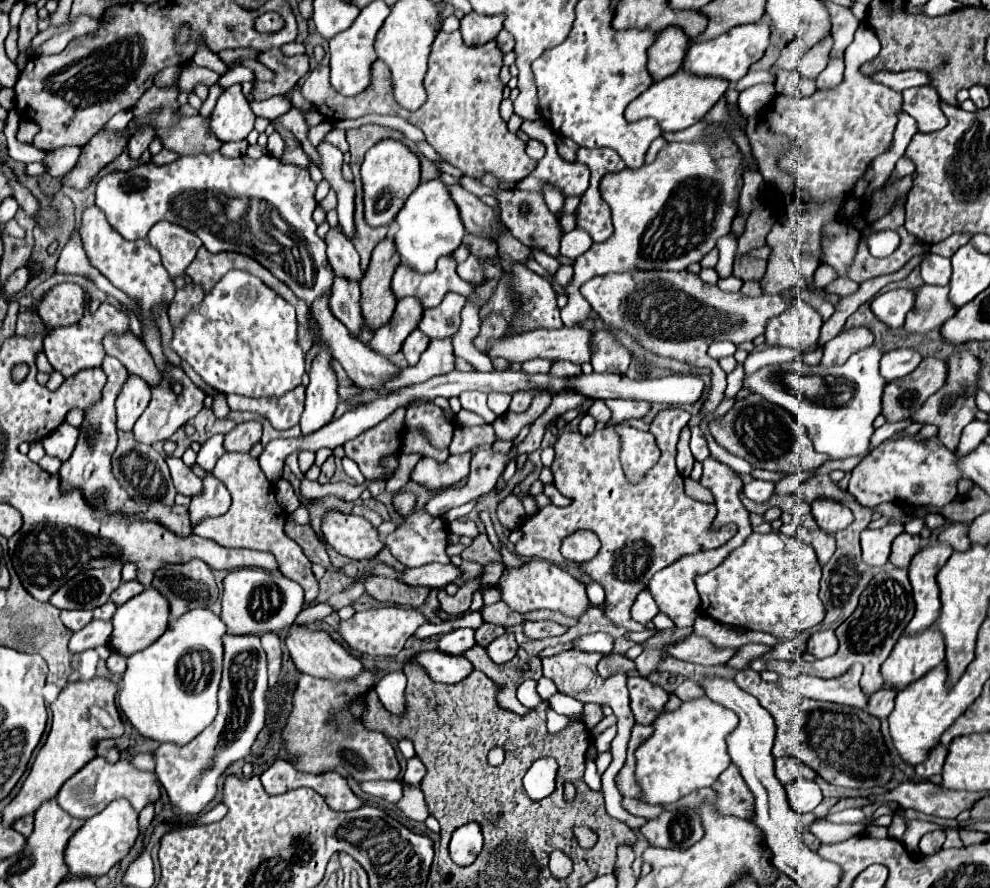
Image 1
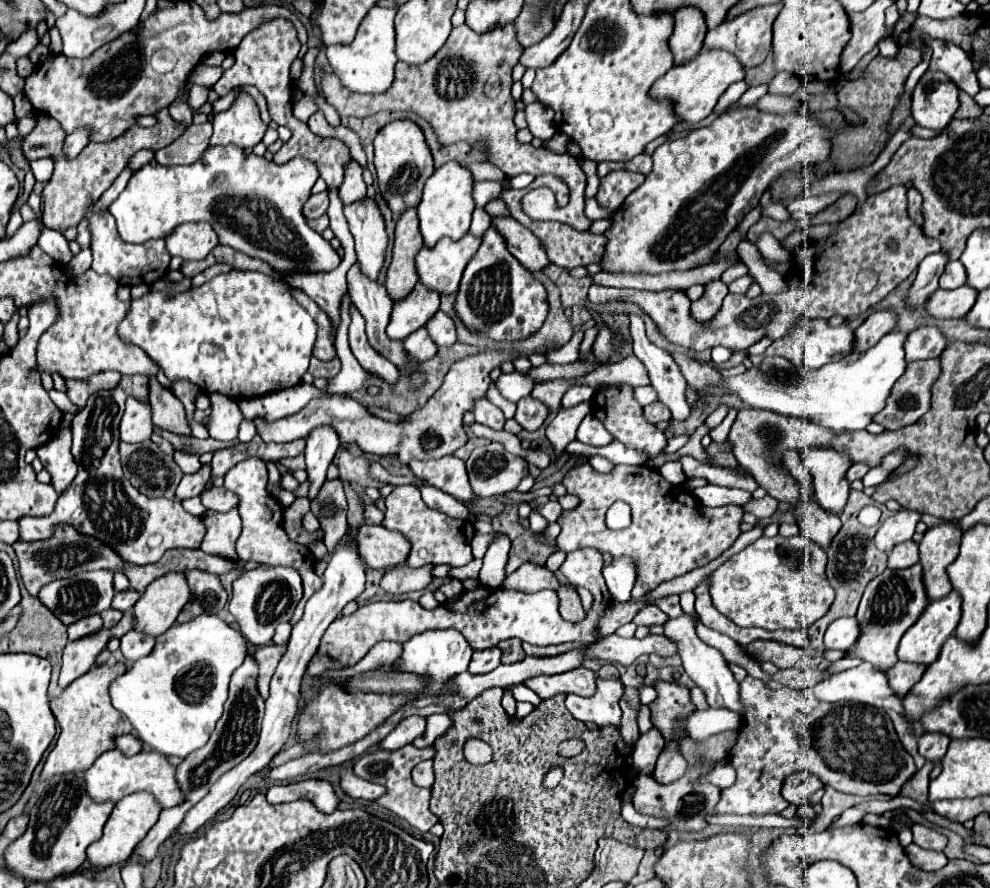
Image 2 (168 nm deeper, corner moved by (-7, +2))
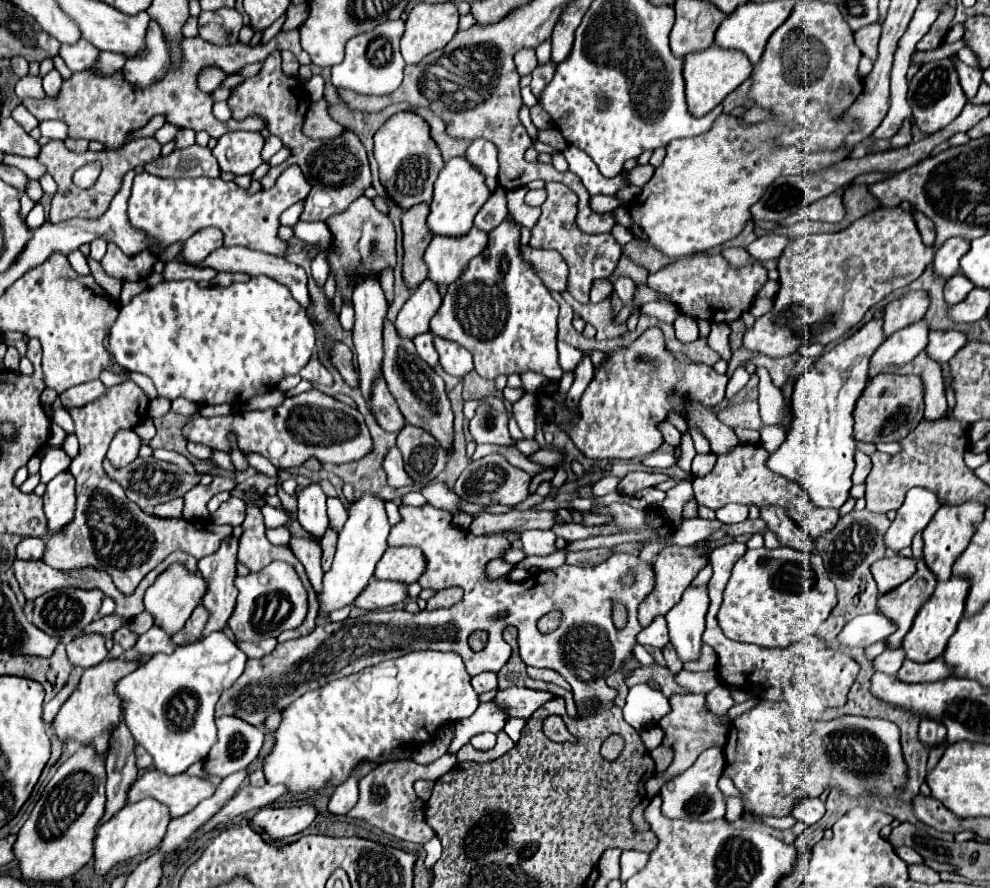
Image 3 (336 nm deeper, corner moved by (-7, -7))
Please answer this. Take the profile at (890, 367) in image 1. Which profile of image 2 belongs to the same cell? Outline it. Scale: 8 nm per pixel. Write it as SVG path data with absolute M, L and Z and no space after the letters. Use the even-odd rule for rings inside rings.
M919 326L913 330L905 342L905 358L907 362L939 358L939 354L947 348L949 340L935 326Z

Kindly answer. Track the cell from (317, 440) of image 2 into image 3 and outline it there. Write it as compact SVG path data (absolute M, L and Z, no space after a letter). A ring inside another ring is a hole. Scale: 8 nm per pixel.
M311 481L307 487L303 487L297 493L297 501L299 501L299 511L297 511L299 523L303 525L305 531L309 531L321 539L329 525L325 493L323 493L321 485L317 481Z

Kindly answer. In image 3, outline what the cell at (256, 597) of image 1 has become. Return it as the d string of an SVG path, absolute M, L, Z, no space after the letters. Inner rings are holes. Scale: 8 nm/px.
M275 561L247 577L237 577L235 587L239 589L239 597L229 617L229 627L239 641L257 643L267 637L277 637L285 629L299 627L307 615L307 591L295 569L283 561Z

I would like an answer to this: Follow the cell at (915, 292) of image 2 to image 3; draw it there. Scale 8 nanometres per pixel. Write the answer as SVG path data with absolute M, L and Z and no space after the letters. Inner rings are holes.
M953 237L949 239L941 249L935 251L935 261L933 261L933 271L939 277L949 279L959 271L959 259L969 251L969 241Z

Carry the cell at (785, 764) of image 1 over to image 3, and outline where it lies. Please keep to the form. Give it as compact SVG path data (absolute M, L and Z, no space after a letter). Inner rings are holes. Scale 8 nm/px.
M803 797L799 799L799 803L795 803L791 815L797 821L803 821L805 825L815 825L825 813L825 803L819 799L811 799L811 797Z

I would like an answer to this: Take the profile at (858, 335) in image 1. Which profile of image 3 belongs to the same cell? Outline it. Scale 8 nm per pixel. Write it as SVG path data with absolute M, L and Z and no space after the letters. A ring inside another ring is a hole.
M921 291L907 293L905 297L889 303L883 311L883 331L885 335L891 335L915 321L921 321L927 311L927 295Z

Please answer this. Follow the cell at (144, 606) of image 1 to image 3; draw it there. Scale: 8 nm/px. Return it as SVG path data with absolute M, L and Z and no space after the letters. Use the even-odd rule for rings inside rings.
M175 563L167 571L163 571L157 581L147 589L145 593L145 609L153 615L155 625L161 627L169 637L173 637L189 619L193 609L201 603L201 597L205 593L205 581L199 573L189 573L183 565Z

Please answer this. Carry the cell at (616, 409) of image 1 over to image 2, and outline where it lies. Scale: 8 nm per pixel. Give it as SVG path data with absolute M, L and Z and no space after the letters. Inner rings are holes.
M653 402L653 404L645 406L643 410L645 410L645 418L651 424L657 424L661 420L671 420L671 412L669 412L669 408L663 402Z

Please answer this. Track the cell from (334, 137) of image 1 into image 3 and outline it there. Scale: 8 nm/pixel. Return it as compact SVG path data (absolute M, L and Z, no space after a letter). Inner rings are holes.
M361 195L361 199L355 199L355 203L351 203L351 207L347 207L347 211L341 211L339 215L331 215L331 219L327 219L327 225L333 233L333 239L335 239L335 251L329 251L329 263L331 263L331 269L337 273L337 285L343 289L343 297L351 297L351 289L347 289L349 281L345 277L345 269L351 267L353 271L353 281L351 285L355 283L355 277L359 273L367 273L367 271L373 271L373 273L381 273L387 265L395 267L395 229L393 229L393 223L387 215L379 213L371 199L367 199L365 195Z

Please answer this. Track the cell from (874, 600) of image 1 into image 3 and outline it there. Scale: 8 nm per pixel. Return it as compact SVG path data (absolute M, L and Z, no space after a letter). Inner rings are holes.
M919 561L917 571L911 579L895 587L893 591L887 591L887 595L881 595L877 601L877 611L881 615L887 615L897 625L897 631L887 637L887 649L901 647L903 637L909 633L915 615L923 607L923 603L929 601L937 585L935 575L929 571L929 567Z

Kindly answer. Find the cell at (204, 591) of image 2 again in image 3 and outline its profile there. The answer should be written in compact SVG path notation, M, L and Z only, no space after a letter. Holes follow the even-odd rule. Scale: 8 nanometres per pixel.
M199 605L199 607L193 611L193 615L187 619L185 627L173 637L175 645L187 645L187 643L191 643L191 641L197 641L197 639L201 637L203 629L205 629L207 619L209 619L209 611L205 611L205 607Z

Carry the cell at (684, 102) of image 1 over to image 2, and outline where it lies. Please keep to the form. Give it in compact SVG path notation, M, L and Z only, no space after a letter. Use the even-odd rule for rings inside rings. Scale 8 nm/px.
M701 48L701 52L695 58L691 58L685 64L673 66L663 78L659 78L659 82L655 82L655 88L651 88L651 96L653 98L665 98L665 96L671 98L677 114L683 120L701 122L703 118L707 118L713 112L715 102L727 90L727 86L731 86L733 82L739 82L743 78L745 78L745 68L743 68L743 64L739 64L739 60L733 54L727 54L723 50Z

